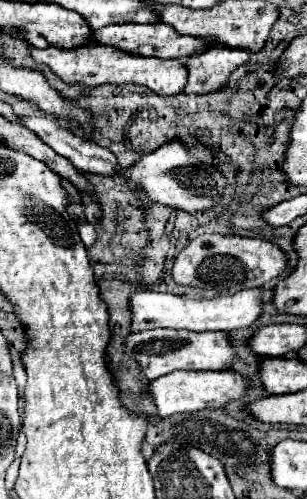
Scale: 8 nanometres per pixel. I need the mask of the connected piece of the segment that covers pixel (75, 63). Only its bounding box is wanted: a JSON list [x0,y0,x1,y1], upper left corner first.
[31,45,187,95]

